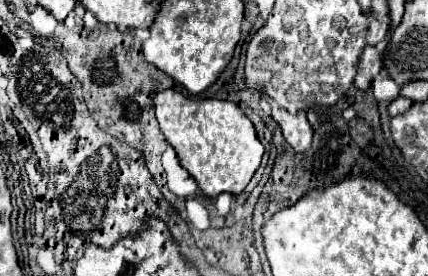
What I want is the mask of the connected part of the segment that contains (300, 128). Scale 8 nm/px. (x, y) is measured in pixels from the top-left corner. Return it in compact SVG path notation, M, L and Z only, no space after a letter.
M263 93L263 97L267 99L267 103L271 105L271 117L279 123L279 127L283 129L283 137L285 141L297 151L303 153L311 147L311 139L313 139L313 129L307 121L305 113L289 113L287 109L281 109L279 105L275 105L275 101L271 101L271 97L267 97Z

